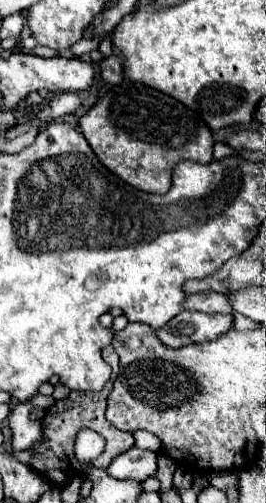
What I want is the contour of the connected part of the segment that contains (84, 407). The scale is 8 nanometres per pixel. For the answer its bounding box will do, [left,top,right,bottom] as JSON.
[32,347,134,485]

